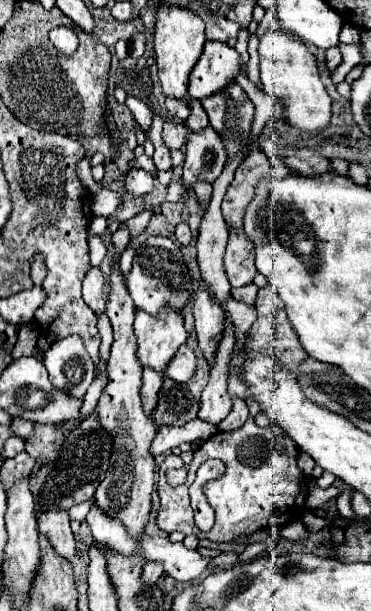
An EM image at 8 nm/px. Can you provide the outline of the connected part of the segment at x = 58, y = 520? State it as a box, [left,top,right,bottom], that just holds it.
[37,511,77,561]

